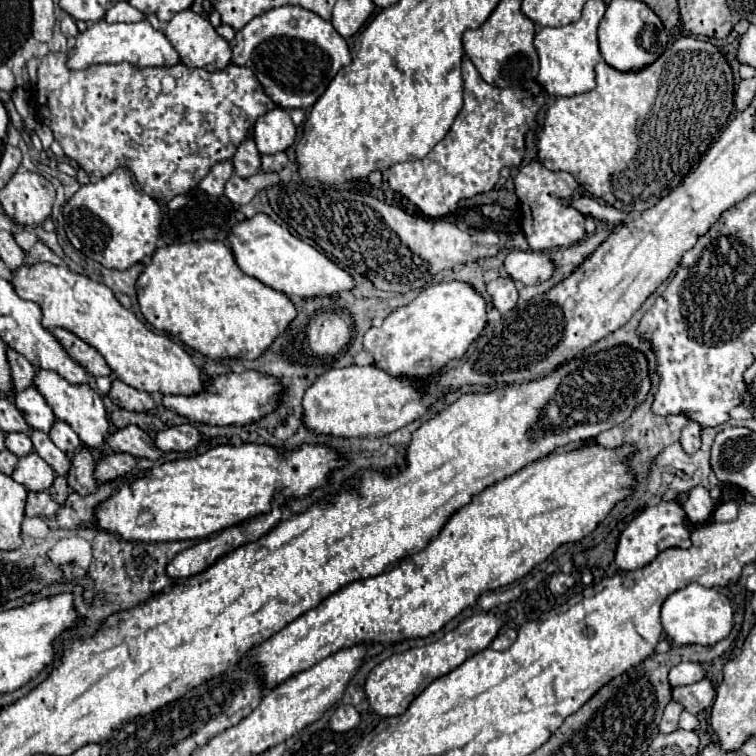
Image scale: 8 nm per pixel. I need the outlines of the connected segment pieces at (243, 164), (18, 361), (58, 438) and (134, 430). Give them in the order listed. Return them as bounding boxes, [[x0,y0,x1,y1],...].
[[232,139,260,177],[6,347,36,391],[48,419,80,455],[106,425,160,461]]

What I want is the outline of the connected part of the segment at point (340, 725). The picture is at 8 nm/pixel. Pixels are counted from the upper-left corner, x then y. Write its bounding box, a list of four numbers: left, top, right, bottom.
[330,705,360,733]

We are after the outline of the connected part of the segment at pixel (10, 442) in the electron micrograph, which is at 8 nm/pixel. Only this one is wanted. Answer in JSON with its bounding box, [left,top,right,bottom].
[6,433,32,457]

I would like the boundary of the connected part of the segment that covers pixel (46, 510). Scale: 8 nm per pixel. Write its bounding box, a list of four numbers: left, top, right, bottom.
[26,491,58,517]

